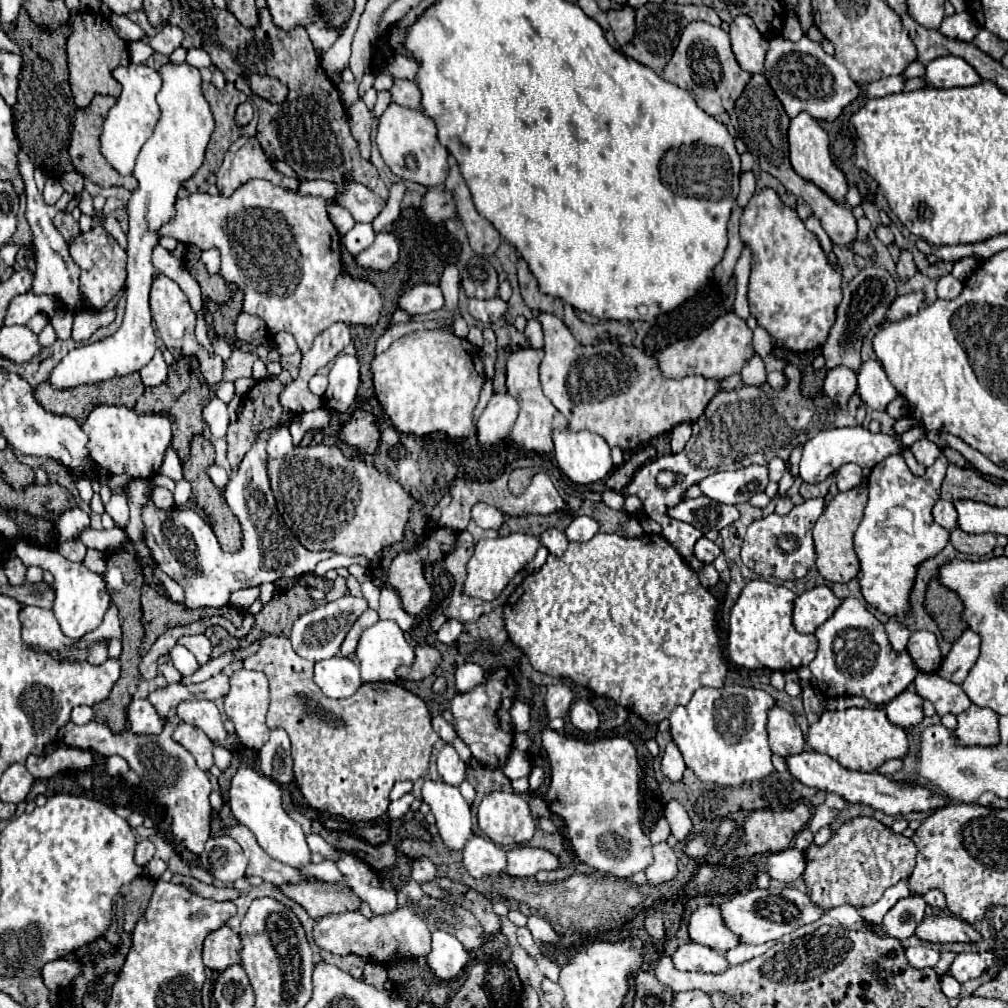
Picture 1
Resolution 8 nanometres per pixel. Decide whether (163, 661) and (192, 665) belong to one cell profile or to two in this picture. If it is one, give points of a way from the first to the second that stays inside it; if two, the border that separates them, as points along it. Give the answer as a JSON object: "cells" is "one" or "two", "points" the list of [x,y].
{"cells":"two","points":[[169,654],[171,656],[172,662],[174,663],[174,666],[178,669],[178,672],[180,672],[180,674],[183,677]]}

